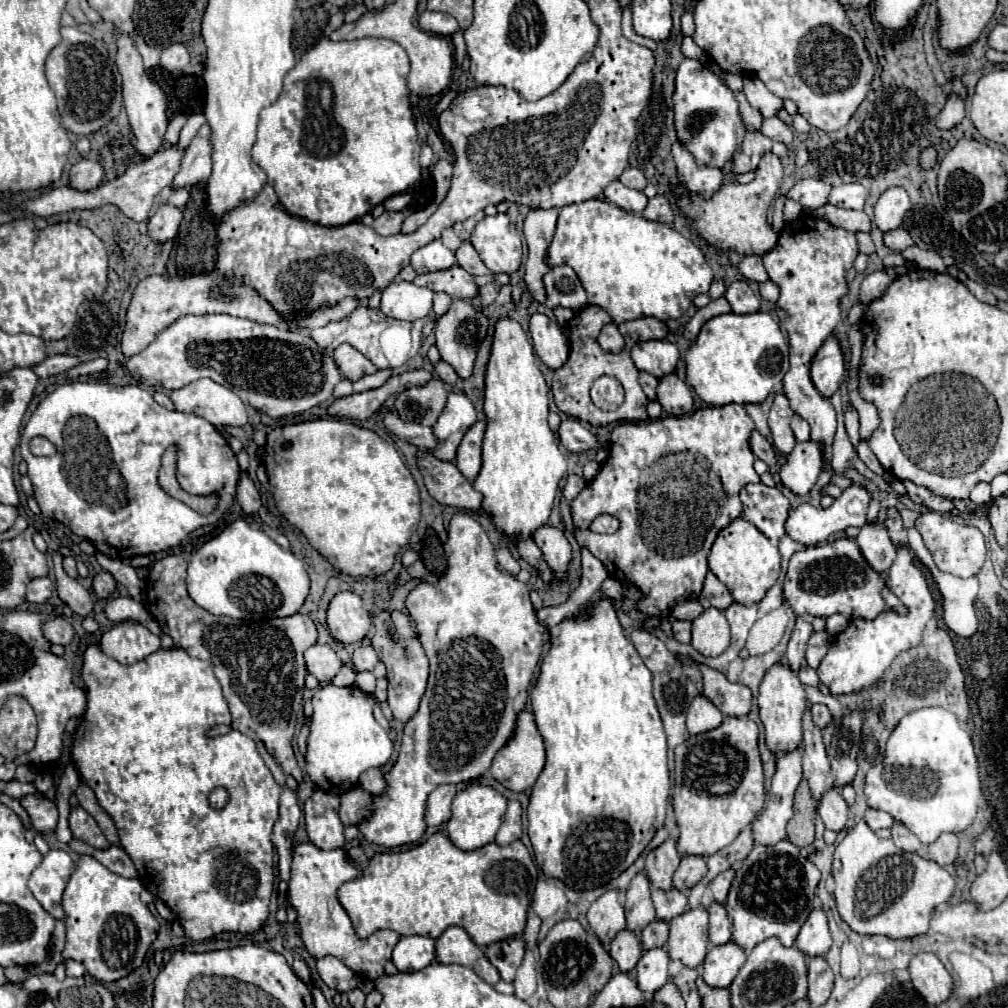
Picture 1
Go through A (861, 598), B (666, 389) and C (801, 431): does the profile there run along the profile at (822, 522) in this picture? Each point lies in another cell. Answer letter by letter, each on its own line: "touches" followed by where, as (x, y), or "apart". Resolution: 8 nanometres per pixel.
A: touches (815, 544)
B: apart
C: apart

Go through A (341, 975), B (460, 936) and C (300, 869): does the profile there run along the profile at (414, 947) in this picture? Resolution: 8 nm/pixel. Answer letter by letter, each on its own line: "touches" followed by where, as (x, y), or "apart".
A: apart
B: touches (434, 948)
C: touches (393, 948)

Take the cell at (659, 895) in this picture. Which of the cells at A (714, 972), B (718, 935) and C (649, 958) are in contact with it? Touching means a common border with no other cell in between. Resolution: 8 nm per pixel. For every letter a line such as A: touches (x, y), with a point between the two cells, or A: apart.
A: apart
B: apart
C: apart

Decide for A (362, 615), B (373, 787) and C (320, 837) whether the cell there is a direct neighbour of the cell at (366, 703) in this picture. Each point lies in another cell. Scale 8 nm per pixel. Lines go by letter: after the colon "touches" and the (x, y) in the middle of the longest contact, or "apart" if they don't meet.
A: apart
B: touches (365, 771)
C: touches (327, 791)

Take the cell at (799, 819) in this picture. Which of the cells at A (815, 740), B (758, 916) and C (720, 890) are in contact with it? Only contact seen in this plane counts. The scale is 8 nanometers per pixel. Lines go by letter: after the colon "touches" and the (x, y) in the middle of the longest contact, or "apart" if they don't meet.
A: touches (810, 790)
B: touches (795, 844)
C: apart

